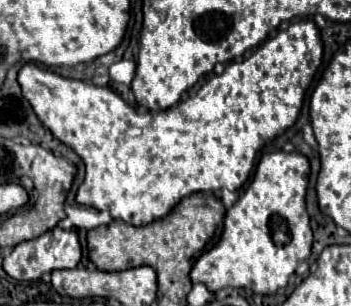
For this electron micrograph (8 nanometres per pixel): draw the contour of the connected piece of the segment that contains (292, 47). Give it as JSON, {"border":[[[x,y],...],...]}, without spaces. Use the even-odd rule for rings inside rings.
{"border":[[[293,22],[287,30],[281,30],[275,38],[267,40],[249,58],[227,64],[223,74],[213,76],[195,96],[157,114],[128,105],[111,88],[63,78],[49,70],[41,70],[35,64],[25,64],[19,70],[17,80],[23,98],[31,104],[37,118],[59,142],[73,148],[73,152],[85,162],[85,180],[77,190],[75,202],[97,210],[109,208],[113,220],[123,220],[131,226],[145,226],[163,218],[181,198],[193,192],[215,192],[219,188],[235,192],[243,188],[259,150],[297,120],[305,90],[321,66],[321,54],[323,44],[315,22]]]}

